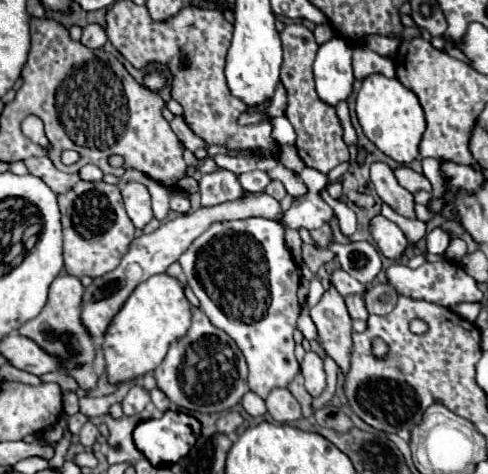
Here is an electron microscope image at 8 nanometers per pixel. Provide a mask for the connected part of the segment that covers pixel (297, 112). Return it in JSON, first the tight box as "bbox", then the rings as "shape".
{"bbox":[280,23,348,173],"shape":[[[292,23],[286,25],[284,31],[280,33],[282,39],[282,49],[284,49],[284,61],[280,69],[280,79],[286,87],[288,93],[288,109],[286,117],[290,119],[292,127],[296,129],[296,147],[298,155],[308,167],[316,167],[322,173],[332,171],[336,165],[348,161],[348,145],[344,143],[344,131],[342,123],[336,115],[336,109],[328,103],[324,103],[314,87],[314,77],[312,77],[312,63],[318,51],[318,43],[314,41],[314,35],[308,27],[302,23]]]}

